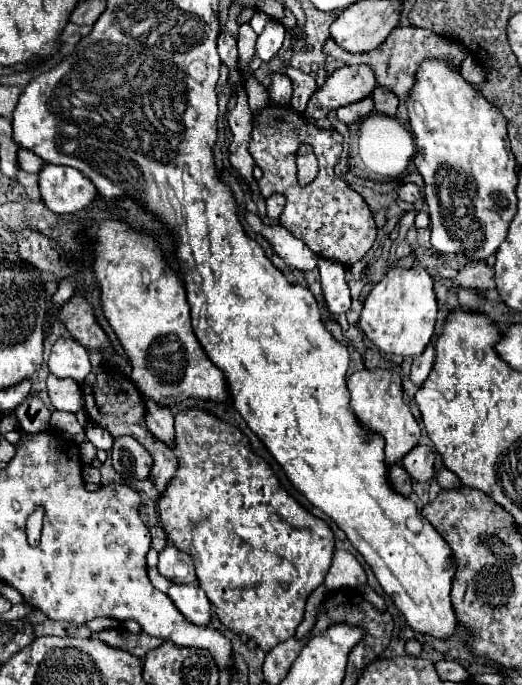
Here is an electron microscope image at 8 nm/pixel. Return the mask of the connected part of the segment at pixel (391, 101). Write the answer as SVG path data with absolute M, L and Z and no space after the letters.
M375 87L375 91L371 93L371 97L373 97L373 101L375 101L375 111L377 111L377 113L395 117L397 105L399 105L399 99L397 99L395 93L391 93L391 91L385 89L385 87Z

